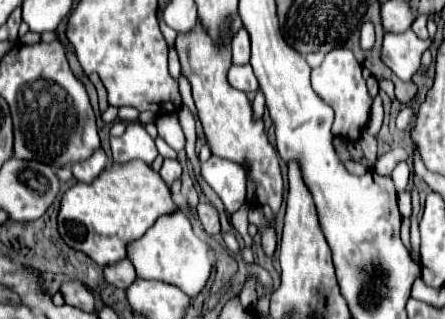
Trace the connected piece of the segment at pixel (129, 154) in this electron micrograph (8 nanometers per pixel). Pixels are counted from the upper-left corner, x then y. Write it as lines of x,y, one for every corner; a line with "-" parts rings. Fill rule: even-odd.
129,122
127,132
121,138
111,138
113,162
129,162
129,160
143,160
151,164
157,158
157,146
153,138
145,132
143,124

